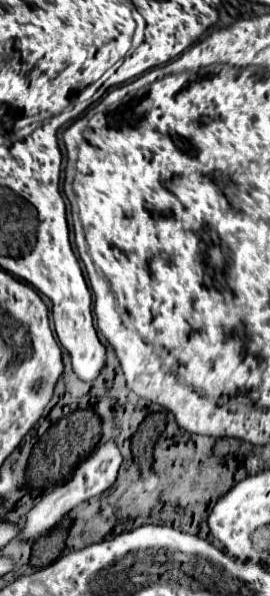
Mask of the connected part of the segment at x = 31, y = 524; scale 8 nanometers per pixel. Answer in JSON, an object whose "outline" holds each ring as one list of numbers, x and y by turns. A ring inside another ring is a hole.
{"outline":[[114,439,104,441,88,459,84,459,84,461,76,467,76,471,72,473,72,477,70,477,68,483,64,483,62,487,56,487,56,489,52,489,50,493,46,493,46,495,42,497,42,501,30,509,30,513,26,515,26,525,24,525,22,531,20,531,22,537,24,537,24,541,32,541,34,537,38,537,38,535,42,535,42,533,48,533,48,531,50,531,52,527,56,527,76,505,80,505,82,501,90,499,90,497,96,497,96,495,104,493,108,487,112,487,112,483,116,481,116,475,118,475,120,465,122,465,122,453,120,453,116,441,114,441]]}

